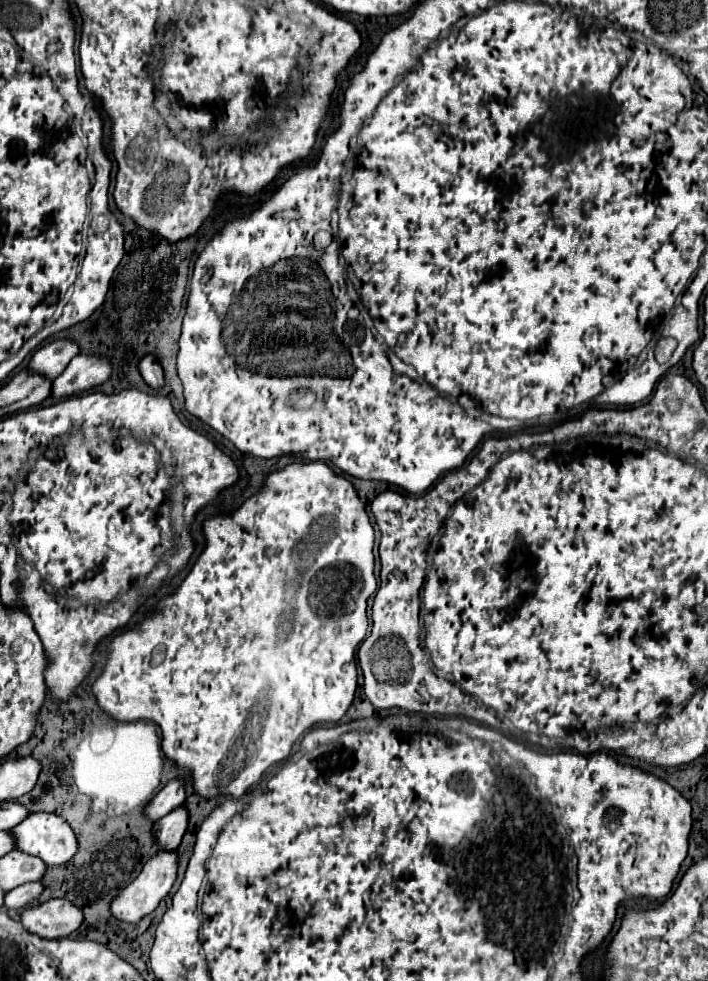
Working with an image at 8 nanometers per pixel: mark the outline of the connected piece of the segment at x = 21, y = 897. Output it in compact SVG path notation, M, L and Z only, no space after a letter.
M26 883L22 887L16 887L16 889L6 893L4 907L6 909L18 909L18 911L22 911L22 909L34 905L36 899L42 895L42 891L44 891L42 883Z

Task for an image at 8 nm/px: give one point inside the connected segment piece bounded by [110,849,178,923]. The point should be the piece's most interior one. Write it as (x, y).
(154, 883)

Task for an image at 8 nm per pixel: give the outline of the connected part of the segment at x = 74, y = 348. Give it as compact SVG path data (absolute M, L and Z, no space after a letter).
M56 339L48 345L44 345L42 349L38 349L28 365L30 371L42 373L50 379L56 379L66 365L70 363L72 357L76 357L80 353L80 347L76 341L72 339Z

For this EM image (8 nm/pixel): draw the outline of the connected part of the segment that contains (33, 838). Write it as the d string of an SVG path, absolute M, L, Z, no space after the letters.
M32 813L14 827L18 849L40 857L46 865L64 865L78 851L72 827L56 813Z

